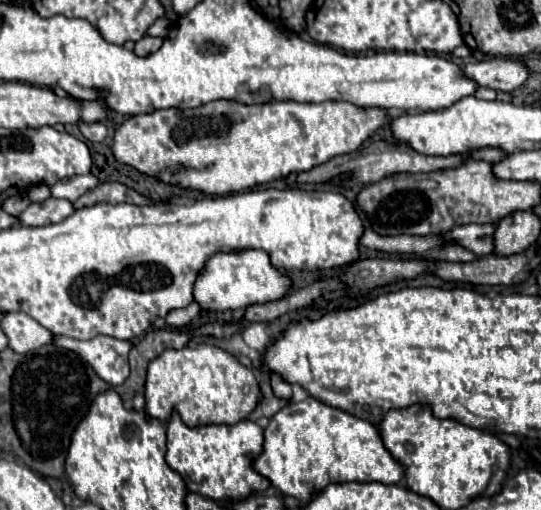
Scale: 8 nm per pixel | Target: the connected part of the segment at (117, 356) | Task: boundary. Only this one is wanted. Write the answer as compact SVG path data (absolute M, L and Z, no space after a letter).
M58 336L56 344L78 352L96 370L96 374L112 386L122 384L130 374L128 352L132 344L128 340L118 340L112 336L96 336L92 340Z

